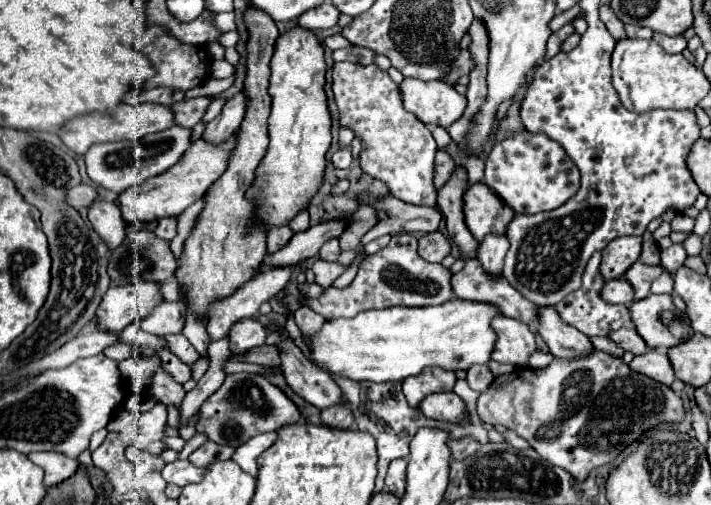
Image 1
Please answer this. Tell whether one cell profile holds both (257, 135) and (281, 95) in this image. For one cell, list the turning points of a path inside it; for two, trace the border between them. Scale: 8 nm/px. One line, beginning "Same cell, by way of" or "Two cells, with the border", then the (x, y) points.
Two cells, with the border (249, 189), (255, 183), (257, 168), (267, 155), (270, 144), (268, 119), (272, 108), (272, 100), (268, 89), (271, 73), (270, 61), (275, 41)

